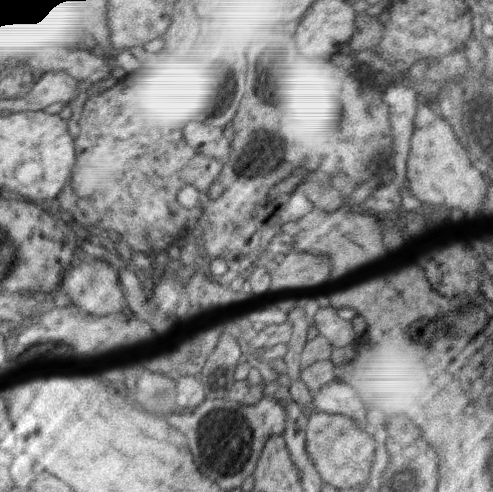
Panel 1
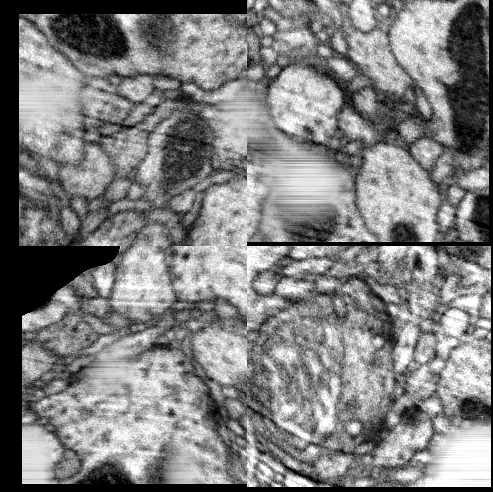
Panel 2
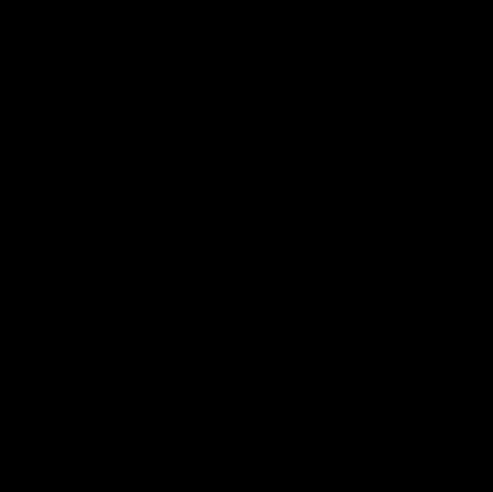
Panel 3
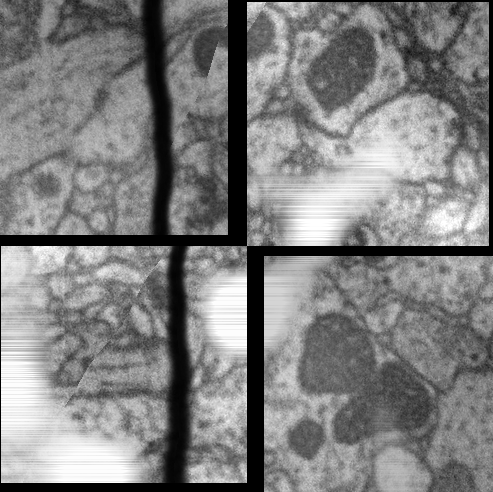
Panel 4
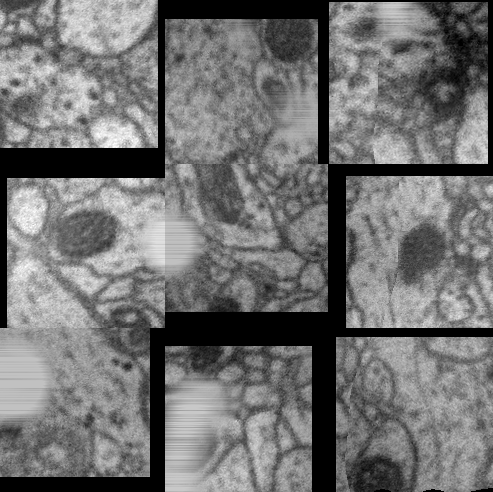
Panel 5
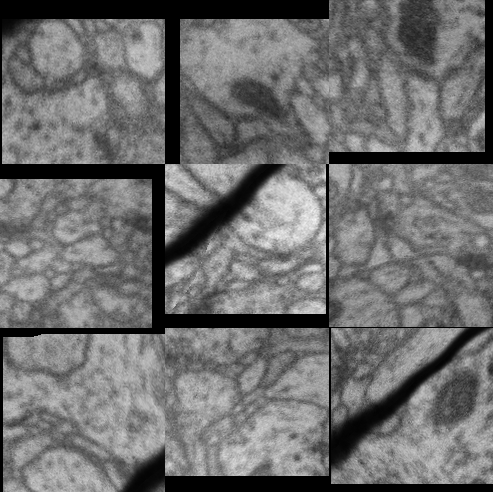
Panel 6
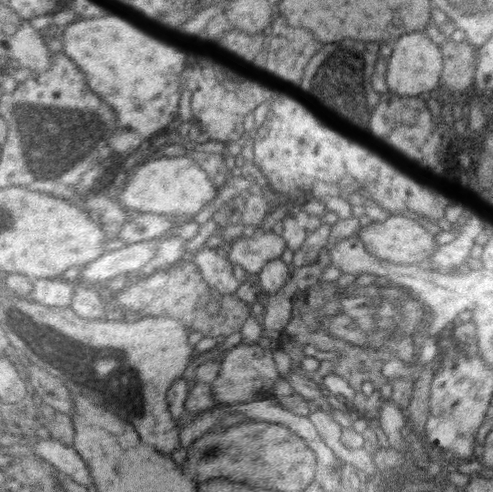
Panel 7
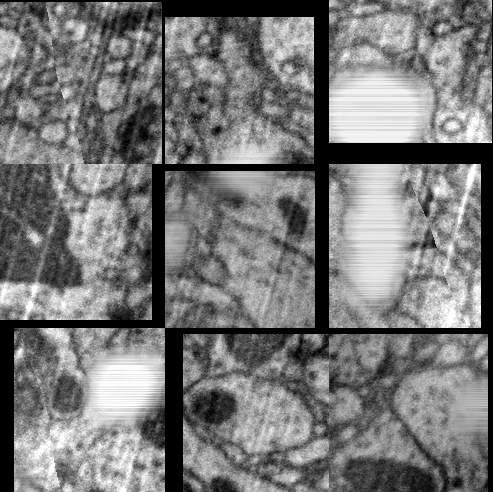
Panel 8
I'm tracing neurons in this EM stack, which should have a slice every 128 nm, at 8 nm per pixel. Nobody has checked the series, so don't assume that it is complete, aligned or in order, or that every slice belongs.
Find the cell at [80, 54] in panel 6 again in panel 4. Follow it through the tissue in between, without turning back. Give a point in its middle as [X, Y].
[400, 476]

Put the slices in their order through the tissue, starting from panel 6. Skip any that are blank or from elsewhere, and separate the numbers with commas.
6, 2, 7, 8, 4, 1, 5

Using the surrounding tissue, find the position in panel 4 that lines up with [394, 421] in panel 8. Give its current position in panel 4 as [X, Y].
[399, 91]

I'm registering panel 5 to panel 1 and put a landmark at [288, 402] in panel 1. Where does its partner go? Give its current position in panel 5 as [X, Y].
[268, 423]

